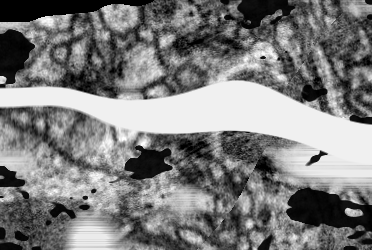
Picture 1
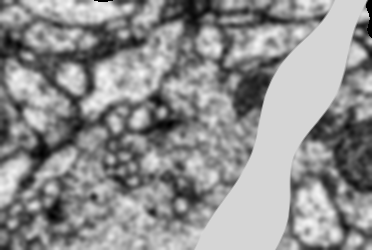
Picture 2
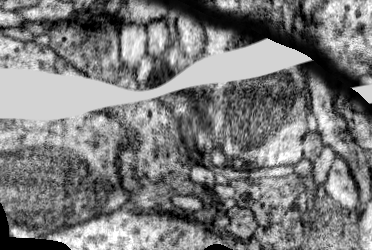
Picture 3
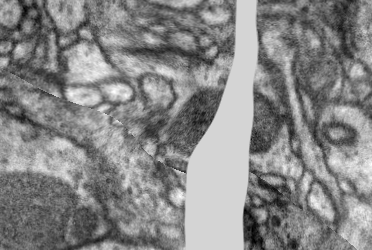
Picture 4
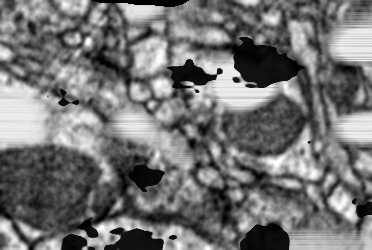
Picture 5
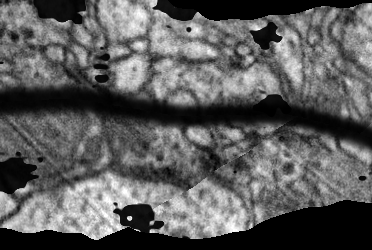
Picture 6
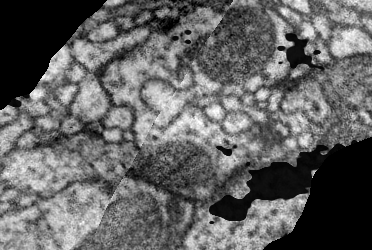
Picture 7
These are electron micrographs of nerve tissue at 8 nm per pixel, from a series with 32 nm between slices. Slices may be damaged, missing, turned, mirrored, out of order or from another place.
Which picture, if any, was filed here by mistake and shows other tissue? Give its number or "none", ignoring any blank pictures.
2

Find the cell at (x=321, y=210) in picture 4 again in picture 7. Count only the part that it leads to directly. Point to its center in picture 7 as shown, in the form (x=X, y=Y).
(x=349, y=42)

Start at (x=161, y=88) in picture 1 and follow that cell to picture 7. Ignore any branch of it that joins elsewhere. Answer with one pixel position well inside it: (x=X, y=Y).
(x=122, y=116)

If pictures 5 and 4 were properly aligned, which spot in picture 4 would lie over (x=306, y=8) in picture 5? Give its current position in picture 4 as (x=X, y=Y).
(x=280, y=6)

